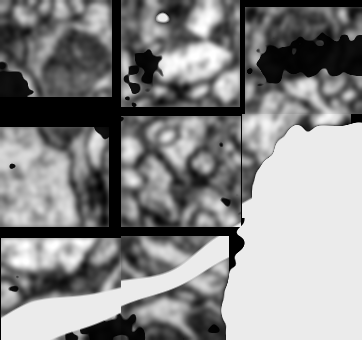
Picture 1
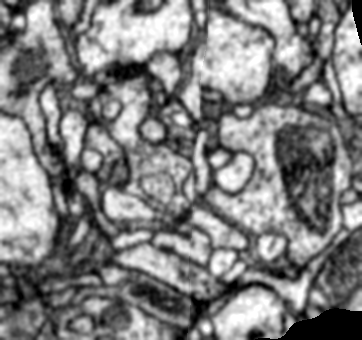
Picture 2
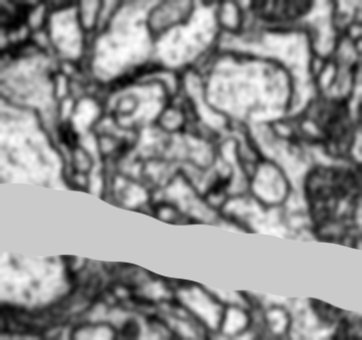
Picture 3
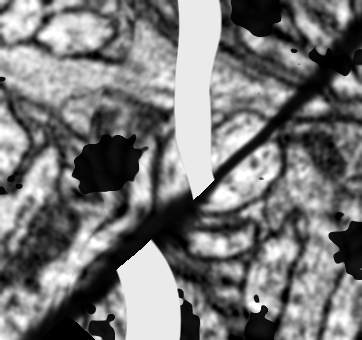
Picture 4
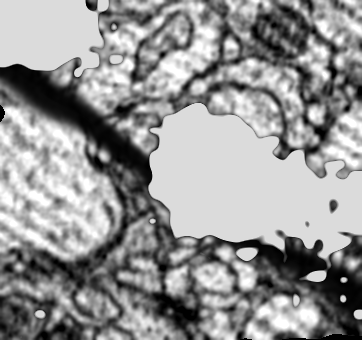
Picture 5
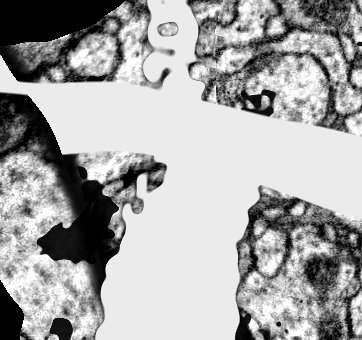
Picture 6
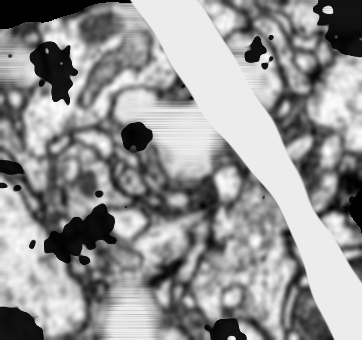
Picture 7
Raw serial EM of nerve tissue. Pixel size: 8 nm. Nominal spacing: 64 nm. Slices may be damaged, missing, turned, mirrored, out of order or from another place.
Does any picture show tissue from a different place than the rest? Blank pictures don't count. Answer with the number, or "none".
4

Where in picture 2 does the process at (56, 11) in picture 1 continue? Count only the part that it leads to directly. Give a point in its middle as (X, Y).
(3, 12)

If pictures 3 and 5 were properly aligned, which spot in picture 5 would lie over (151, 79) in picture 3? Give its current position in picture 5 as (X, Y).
(148, 108)

